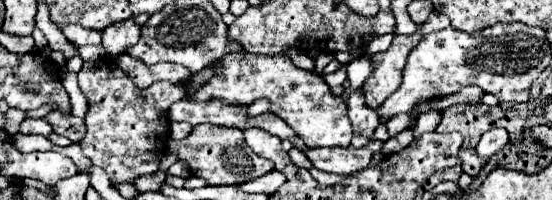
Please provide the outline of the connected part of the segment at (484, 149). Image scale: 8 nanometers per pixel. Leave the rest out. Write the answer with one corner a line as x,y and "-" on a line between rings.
490,129
482,135
480,143
476,145
476,153
482,157
492,157
506,143
508,143
508,131
506,129

